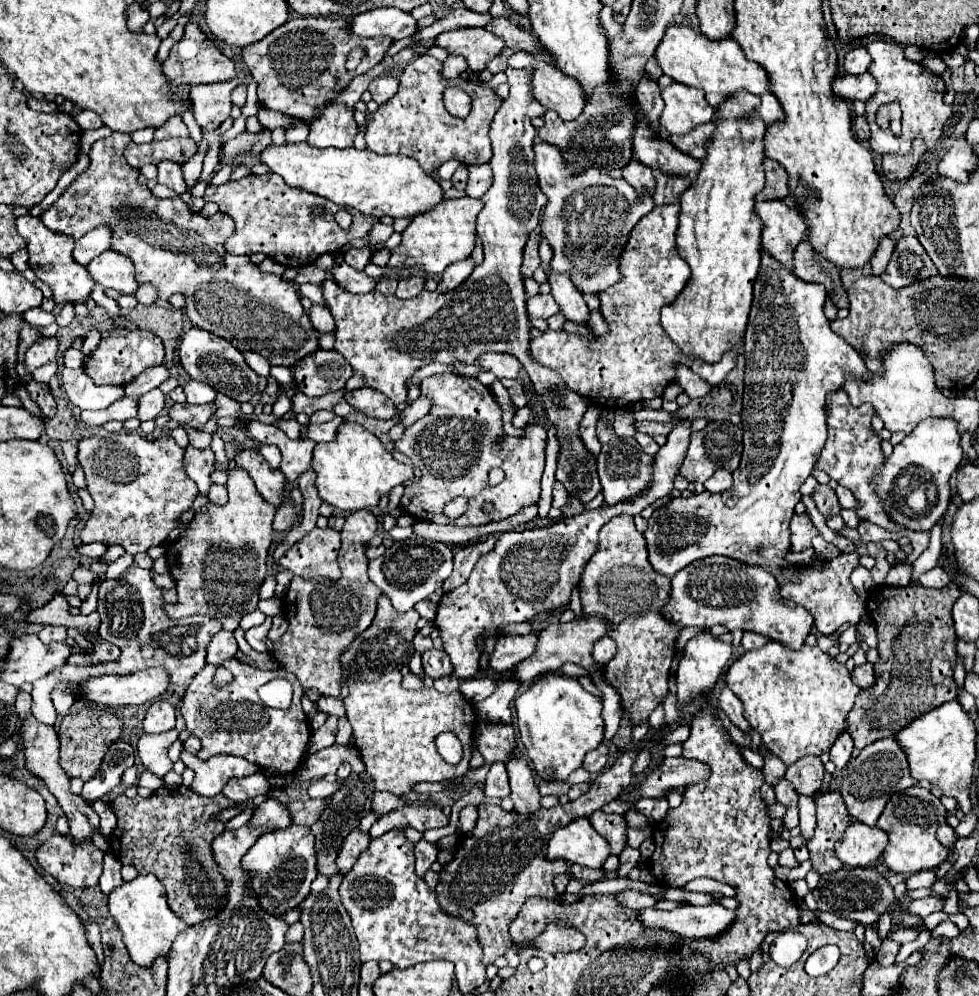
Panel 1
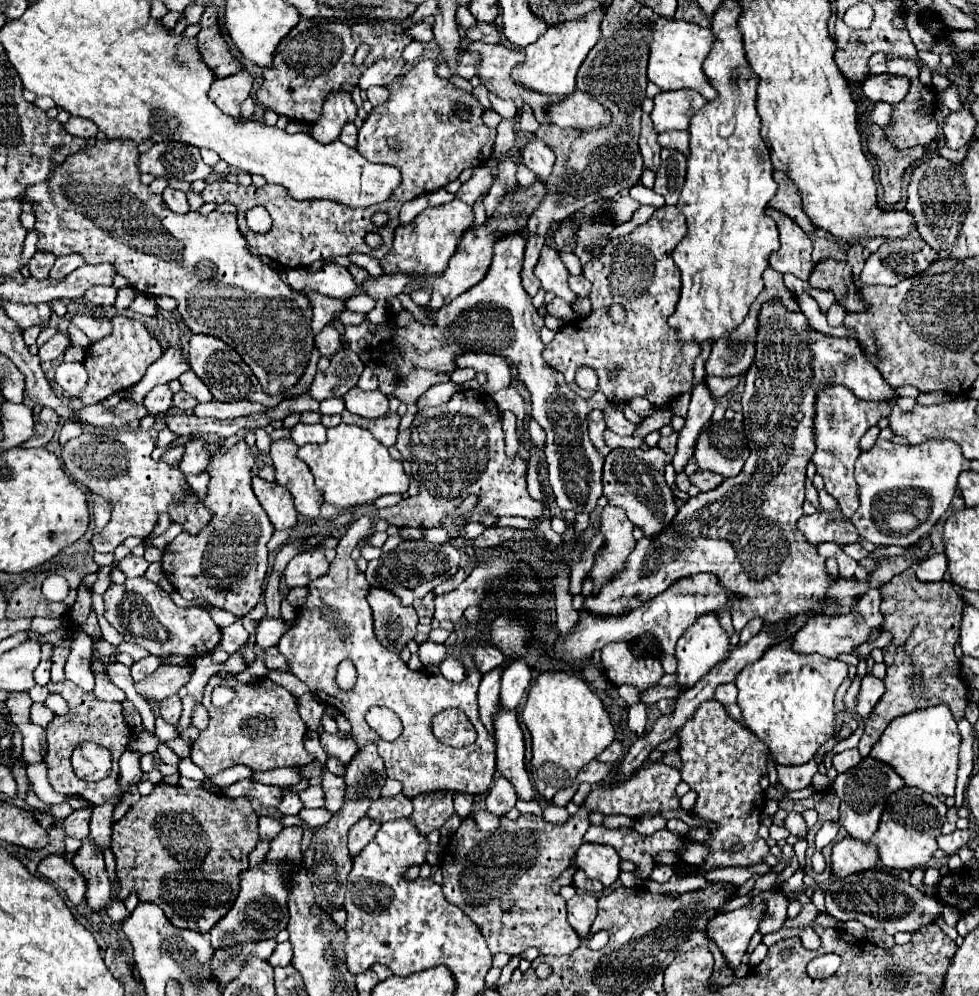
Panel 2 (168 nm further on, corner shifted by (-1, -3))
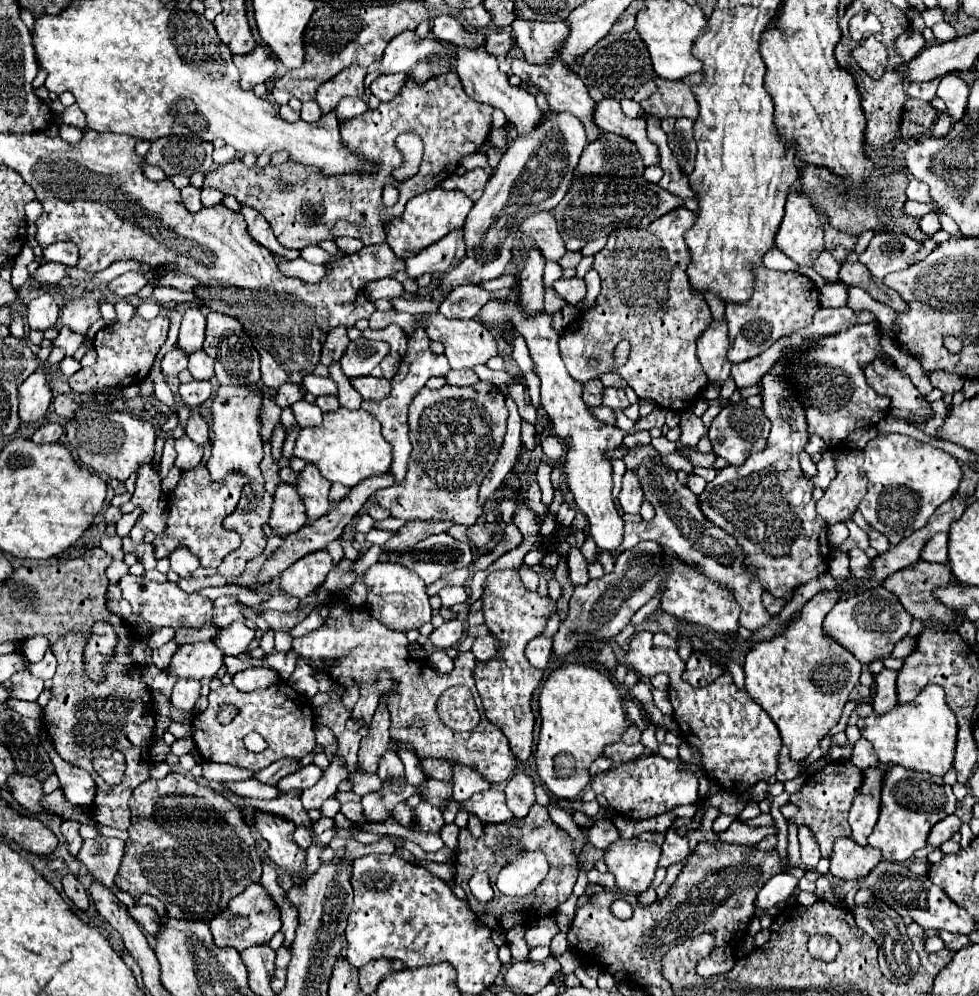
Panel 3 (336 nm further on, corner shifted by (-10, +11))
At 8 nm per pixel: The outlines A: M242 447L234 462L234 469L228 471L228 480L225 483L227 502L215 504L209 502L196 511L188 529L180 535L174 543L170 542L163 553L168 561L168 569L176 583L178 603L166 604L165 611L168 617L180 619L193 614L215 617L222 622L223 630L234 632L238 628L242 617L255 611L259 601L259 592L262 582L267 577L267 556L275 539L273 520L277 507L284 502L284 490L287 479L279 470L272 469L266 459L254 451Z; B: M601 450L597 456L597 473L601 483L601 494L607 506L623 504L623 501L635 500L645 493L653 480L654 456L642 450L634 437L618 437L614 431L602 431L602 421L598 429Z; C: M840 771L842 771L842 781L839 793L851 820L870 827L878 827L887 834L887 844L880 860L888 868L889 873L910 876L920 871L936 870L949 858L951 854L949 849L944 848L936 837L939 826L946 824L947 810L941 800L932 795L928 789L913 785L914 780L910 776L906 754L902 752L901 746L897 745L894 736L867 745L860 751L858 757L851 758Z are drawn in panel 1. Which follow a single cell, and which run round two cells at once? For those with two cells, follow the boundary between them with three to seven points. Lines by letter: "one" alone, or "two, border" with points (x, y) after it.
A: two, border (237, 466), (240, 466), (247, 472), (259, 495), (276, 507)
B: one
C: two, border (913, 785), (899, 790), (885, 803), (875, 826)

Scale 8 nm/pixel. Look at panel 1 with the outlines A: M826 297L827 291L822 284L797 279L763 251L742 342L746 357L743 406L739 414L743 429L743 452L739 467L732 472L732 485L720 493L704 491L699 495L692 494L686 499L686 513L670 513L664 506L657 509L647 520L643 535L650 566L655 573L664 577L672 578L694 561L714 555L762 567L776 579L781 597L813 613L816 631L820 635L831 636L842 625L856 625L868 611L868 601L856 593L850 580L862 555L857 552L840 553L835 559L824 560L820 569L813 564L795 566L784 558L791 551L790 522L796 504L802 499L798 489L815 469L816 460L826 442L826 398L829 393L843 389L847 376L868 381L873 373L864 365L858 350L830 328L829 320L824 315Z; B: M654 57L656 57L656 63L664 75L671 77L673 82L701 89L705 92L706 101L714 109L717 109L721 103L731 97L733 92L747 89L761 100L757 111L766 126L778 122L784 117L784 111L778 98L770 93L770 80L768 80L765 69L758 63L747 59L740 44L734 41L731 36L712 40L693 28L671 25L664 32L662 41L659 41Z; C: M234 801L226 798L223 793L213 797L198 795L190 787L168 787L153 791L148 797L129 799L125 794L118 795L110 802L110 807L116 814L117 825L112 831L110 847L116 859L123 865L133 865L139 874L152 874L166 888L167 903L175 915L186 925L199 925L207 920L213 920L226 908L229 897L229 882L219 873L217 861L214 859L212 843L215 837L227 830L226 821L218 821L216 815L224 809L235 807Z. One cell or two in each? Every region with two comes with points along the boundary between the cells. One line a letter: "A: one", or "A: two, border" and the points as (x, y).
A: one
B: one
C: one

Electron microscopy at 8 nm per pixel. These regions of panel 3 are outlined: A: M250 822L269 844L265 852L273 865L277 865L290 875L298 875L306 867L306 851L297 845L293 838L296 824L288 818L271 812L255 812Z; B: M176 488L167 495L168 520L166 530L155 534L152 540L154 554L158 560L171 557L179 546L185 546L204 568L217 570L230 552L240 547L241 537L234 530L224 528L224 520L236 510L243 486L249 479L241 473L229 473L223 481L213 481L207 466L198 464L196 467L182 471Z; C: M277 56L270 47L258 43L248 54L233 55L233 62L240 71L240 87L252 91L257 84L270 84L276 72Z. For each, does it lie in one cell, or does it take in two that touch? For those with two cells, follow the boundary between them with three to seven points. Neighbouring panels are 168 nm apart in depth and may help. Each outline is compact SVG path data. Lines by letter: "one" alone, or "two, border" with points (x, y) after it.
A: one
B: one
C: one

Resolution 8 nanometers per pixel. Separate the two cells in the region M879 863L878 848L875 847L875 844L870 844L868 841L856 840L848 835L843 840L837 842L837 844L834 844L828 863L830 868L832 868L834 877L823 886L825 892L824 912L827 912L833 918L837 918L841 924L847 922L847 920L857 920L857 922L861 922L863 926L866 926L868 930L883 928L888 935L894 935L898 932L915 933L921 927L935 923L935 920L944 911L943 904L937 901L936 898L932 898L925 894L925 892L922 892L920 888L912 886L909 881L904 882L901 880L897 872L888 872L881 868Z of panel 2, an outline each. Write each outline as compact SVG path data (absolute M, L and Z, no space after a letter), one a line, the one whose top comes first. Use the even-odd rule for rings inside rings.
M851 836L833 845L829 861L834 877L844 878L856 872L864 872L879 866L879 852L875 844L856 840Z
M876 866L864 872L856 872L844 878L832 877L823 886L824 905L827 914L842 924L847 920L857 920L868 930L883 928L888 935L898 932L915 933L942 915L943 904L922 892L920 888L904 882L897 872Z

